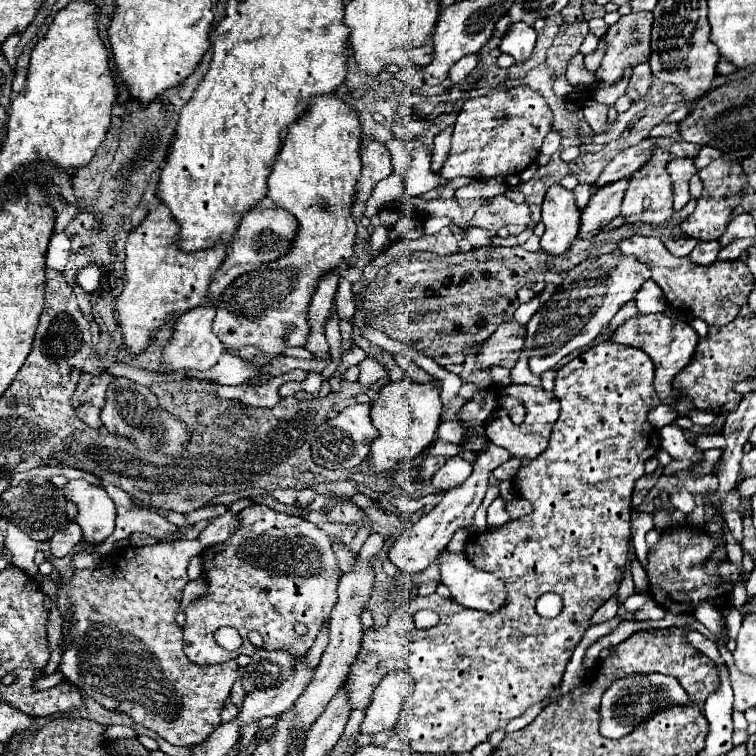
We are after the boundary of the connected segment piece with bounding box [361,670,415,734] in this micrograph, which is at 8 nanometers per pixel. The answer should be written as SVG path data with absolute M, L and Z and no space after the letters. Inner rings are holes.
M397 670L385 674L371 696L367 716L361 724L361 732L375 734L393 728L403 710L403 702L407 702L407 698L413 692L415 692L415 678L411 678L407 672Z

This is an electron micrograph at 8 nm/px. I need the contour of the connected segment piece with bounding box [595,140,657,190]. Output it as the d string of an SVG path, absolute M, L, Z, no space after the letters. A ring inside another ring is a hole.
M643 140L637 146L631 146L631 148L623 150L623 152L619 152L605 166L605 170L599 174L599 178L595 182L595 190L599 190L599 186L617 182L619 178L631 176L635 170L639 170L651 158L651 152L655 150L655 146L657 146L655 140Z

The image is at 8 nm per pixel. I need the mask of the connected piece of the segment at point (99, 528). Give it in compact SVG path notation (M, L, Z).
M69 480L63 486L67 502L73 502L79 510L75 522L83 530L83 540L101 544L105 542L115 528L115 502L101 486L93 486L85 480Z

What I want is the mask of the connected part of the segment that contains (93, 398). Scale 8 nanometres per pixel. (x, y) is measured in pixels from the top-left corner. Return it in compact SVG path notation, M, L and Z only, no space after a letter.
M101 374L101 384L89 387L81 396L80 403L90 404L99 409L103 408L105 404L104 397L107 391L107 384L111 382L111 378L113 378L113 376L109 376L109 374Z

